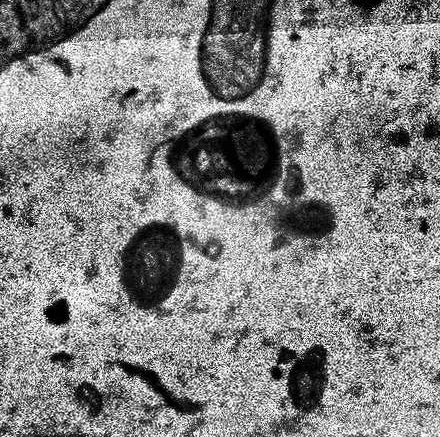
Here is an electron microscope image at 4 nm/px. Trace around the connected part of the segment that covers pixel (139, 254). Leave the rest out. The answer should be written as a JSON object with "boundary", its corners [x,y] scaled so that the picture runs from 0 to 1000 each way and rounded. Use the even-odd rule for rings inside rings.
{"boundary":[[[345,506],[345,515],[309,524],[300,551],[291,551],[282,579],[273,579],[273,634],[282,641],[282,661],[318,707],[364,707],[364,698],[391,680],[391,661],[409,645],[416,616],[418,542],[409,542],[393,515],[366,506]]]}

